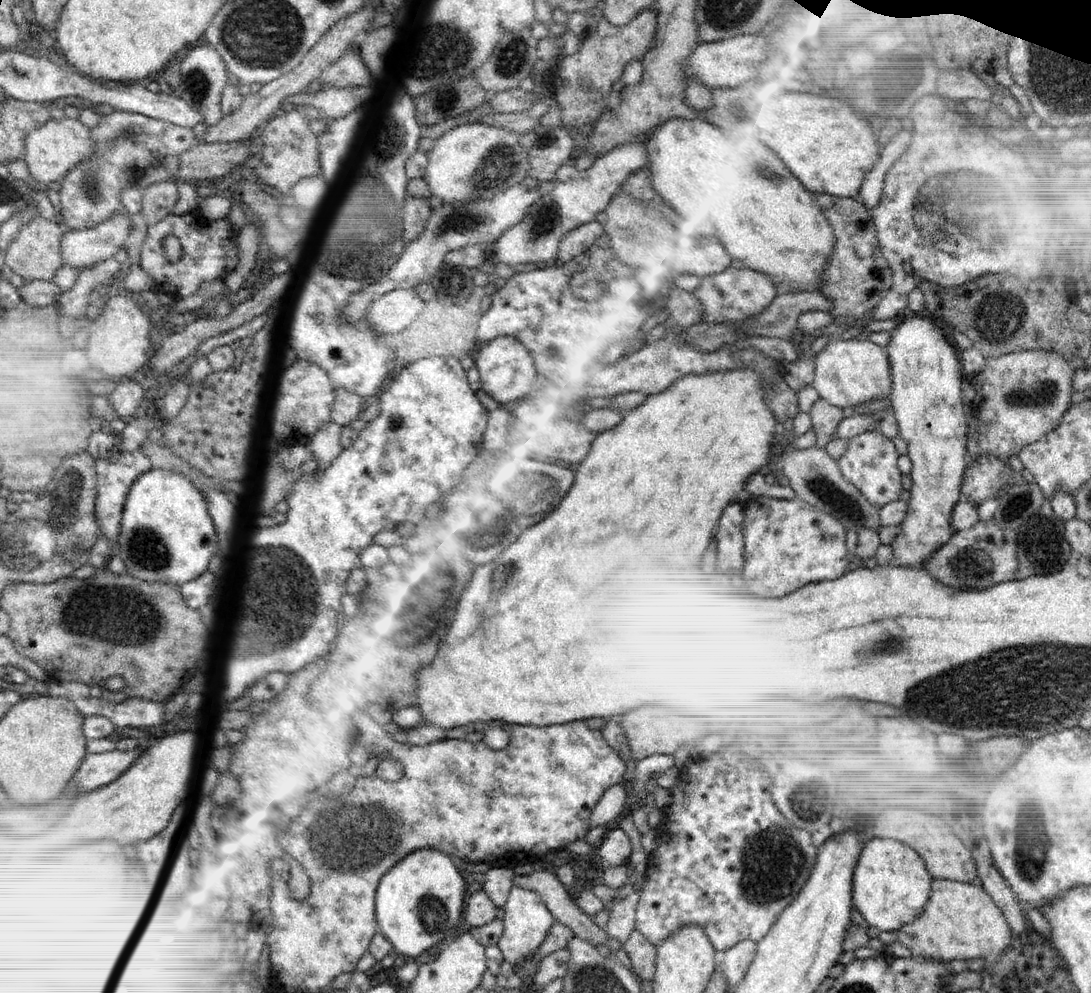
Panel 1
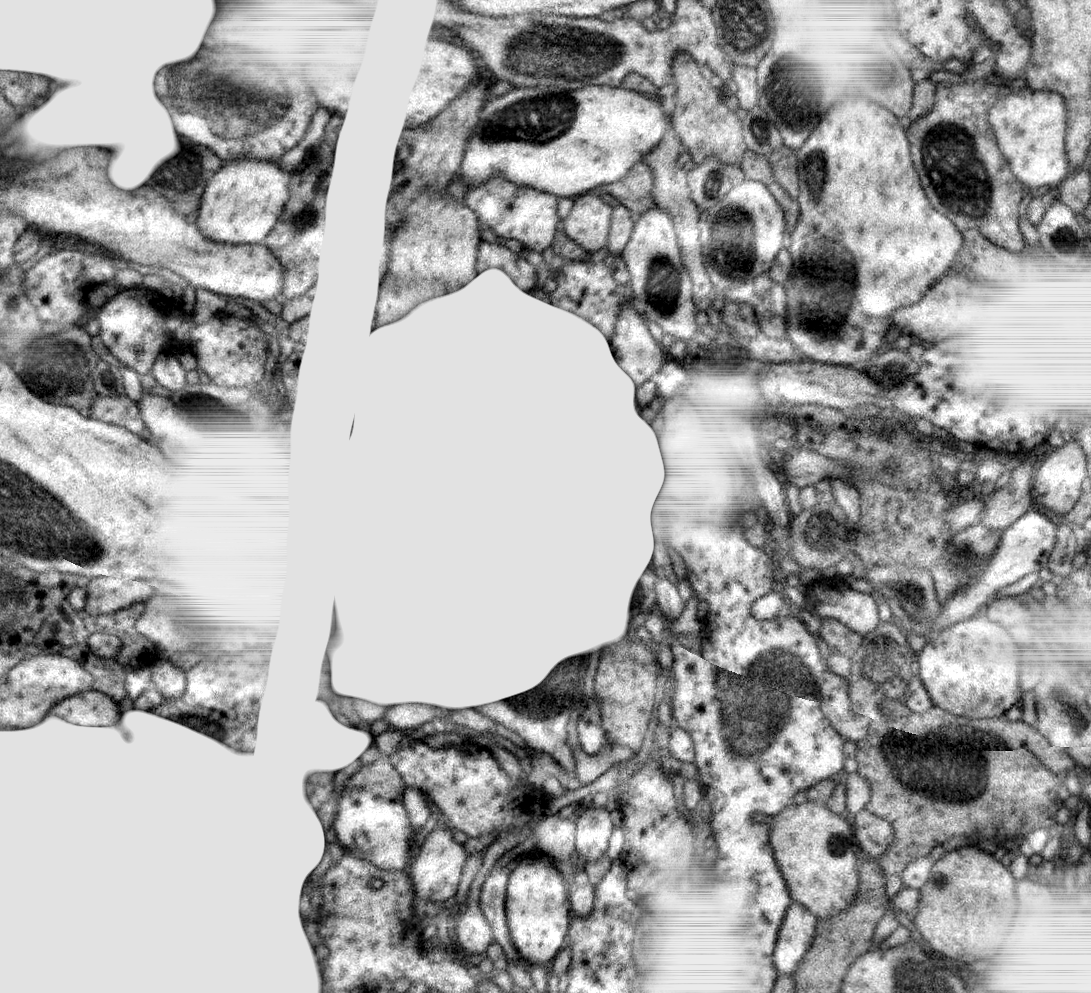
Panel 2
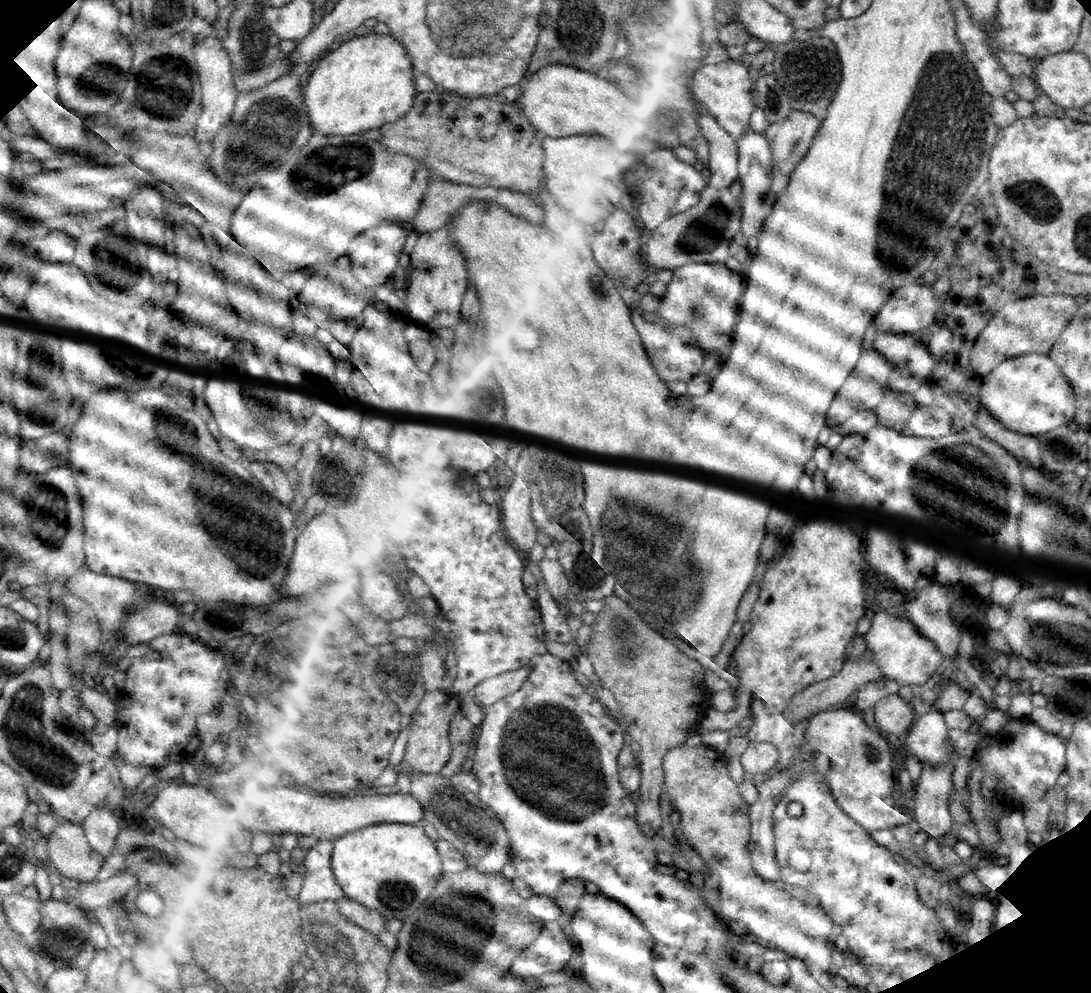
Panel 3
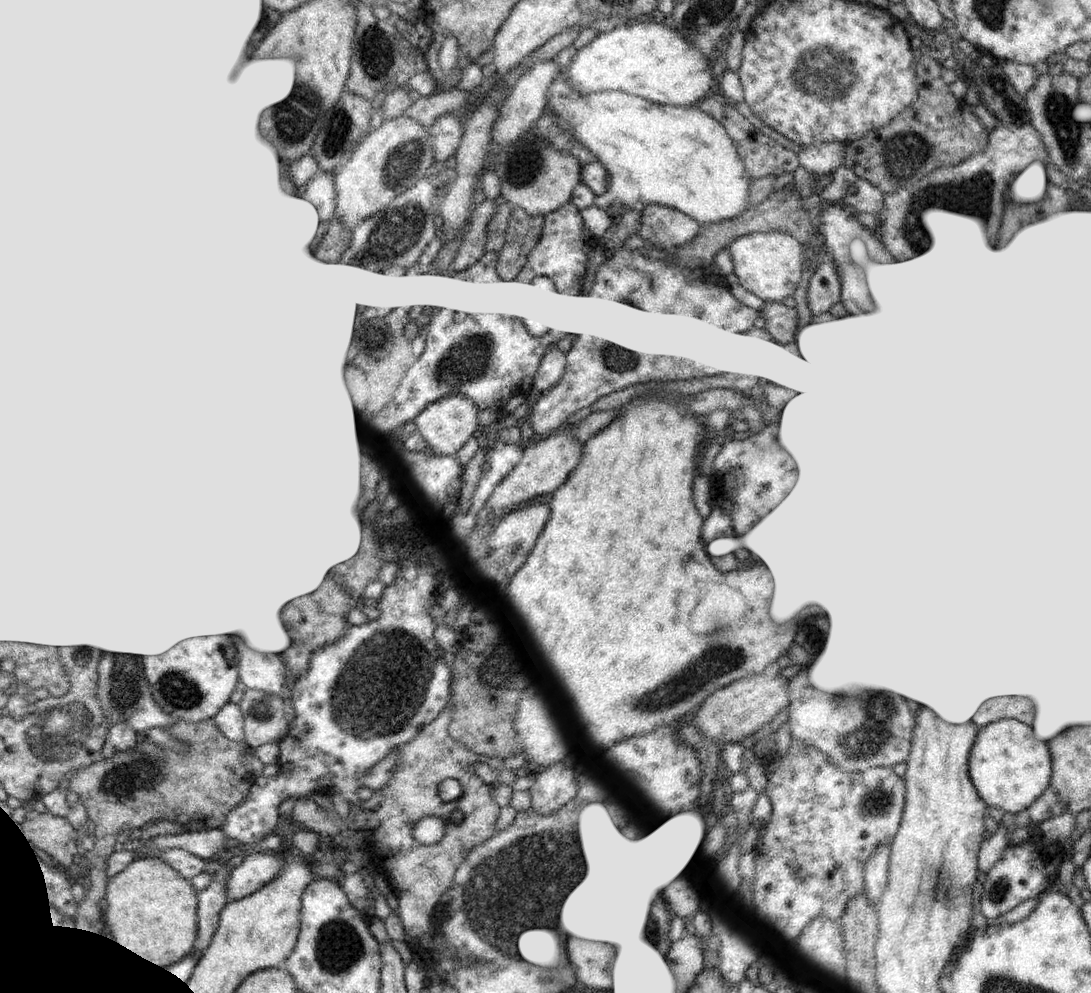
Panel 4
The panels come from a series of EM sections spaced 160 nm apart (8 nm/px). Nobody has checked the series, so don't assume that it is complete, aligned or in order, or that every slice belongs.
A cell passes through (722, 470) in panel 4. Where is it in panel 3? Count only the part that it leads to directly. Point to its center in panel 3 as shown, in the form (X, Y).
(708, 297)

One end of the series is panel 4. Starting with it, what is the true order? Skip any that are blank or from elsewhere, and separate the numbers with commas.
4, 1, 3, 2

